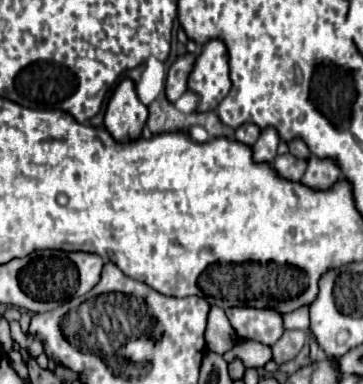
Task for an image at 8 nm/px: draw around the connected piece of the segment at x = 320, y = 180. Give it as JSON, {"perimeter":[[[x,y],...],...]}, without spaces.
{"perimeter":[[[311,156],[307,170],[301,178],[301,184],[305,184],[311,190],[327,190],[339,178],[341,178],[341,170],[333,160],[319,160],[319,158]]]}

